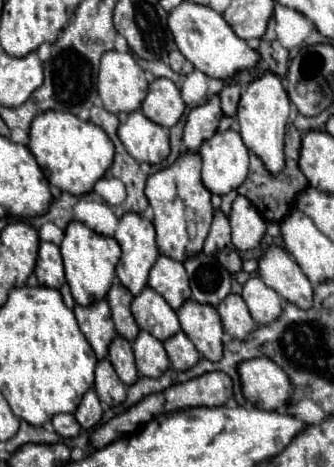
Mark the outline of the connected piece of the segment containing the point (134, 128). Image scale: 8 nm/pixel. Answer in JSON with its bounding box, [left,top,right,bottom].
[118,111,170,165]

